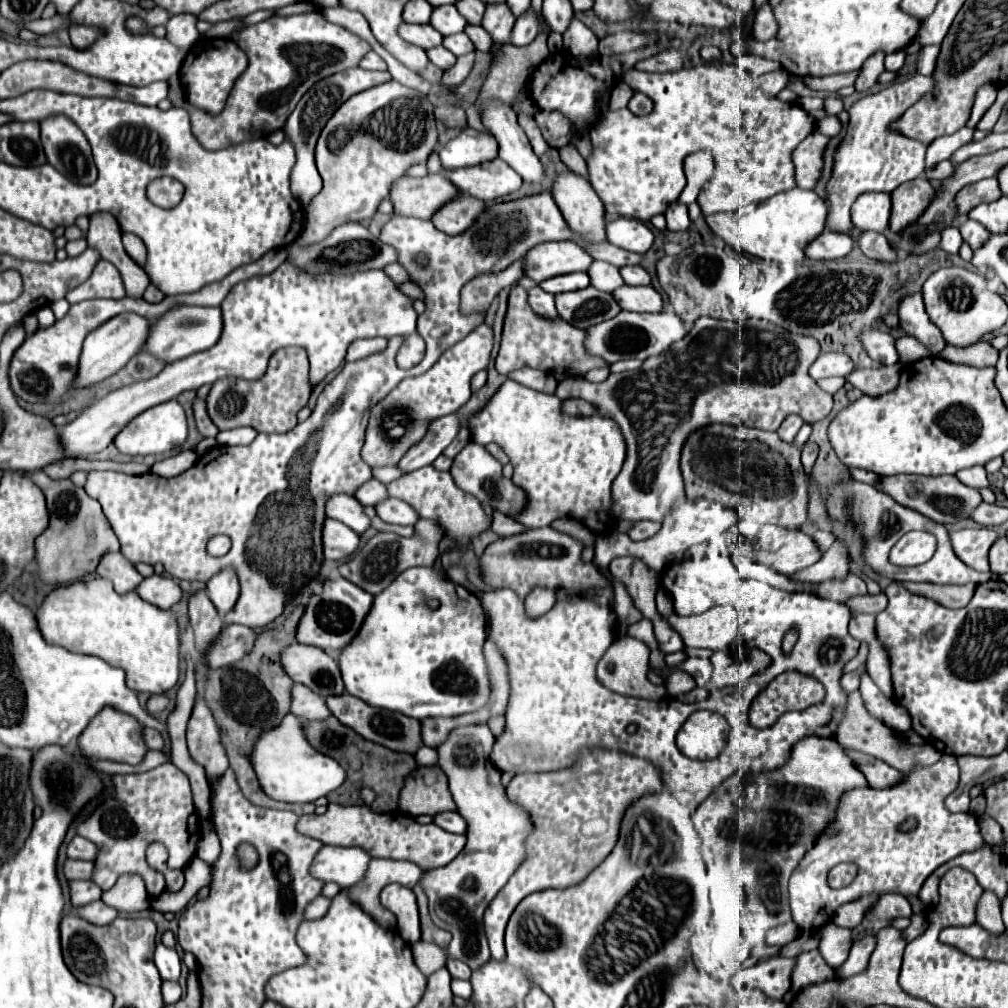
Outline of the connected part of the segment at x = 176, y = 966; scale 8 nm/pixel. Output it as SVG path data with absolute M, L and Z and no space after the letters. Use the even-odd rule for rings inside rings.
M157 944L155 948L155 964L163 980L179 980L181 974L181 958L175 948L167 948L165 944Z

